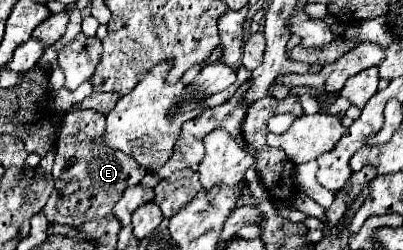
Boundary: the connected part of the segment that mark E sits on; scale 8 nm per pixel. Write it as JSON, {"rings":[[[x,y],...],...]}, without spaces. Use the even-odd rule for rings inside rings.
{"rings":[[[71,107],[63,115],[53,165],[55,189],[47,205],[43,207],[43,213],[49,223],[79,227],[85,221],[111,215],[115,203],[123,197],[123,191],[131,185],[137,185],[147,173],[139,163],[135,163],[135,159],[127,157],[121,151],[109,147],[97,149],[97,145],[93,145],[91,141],[97,139],[103,133],[103,129],[105,129],[105,115],[99,111]]]}

